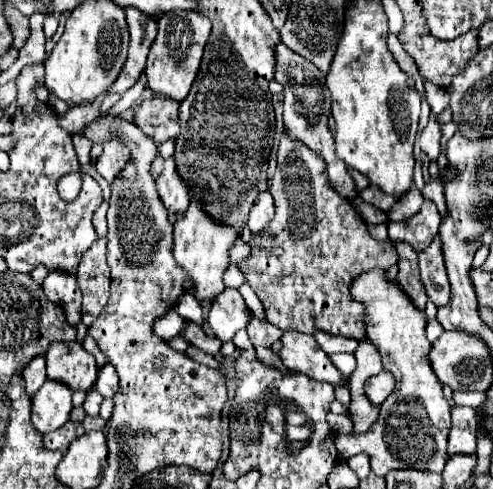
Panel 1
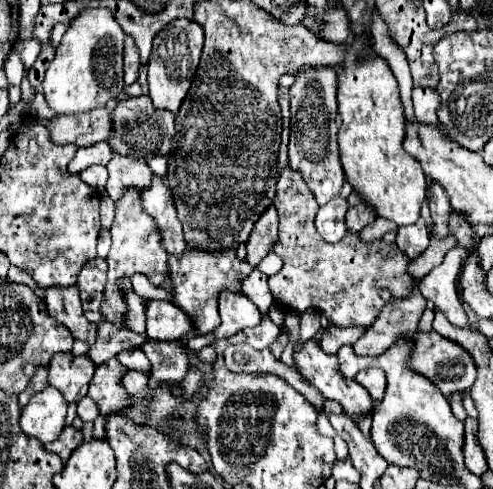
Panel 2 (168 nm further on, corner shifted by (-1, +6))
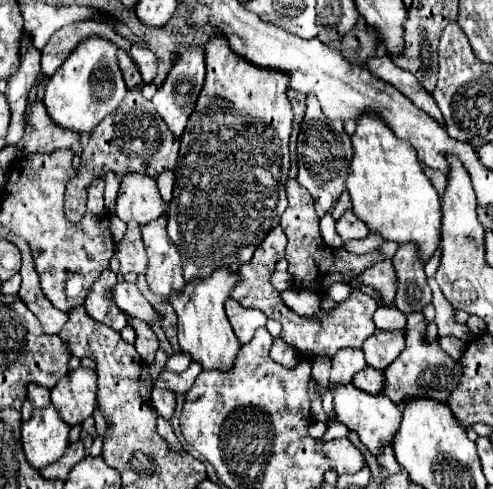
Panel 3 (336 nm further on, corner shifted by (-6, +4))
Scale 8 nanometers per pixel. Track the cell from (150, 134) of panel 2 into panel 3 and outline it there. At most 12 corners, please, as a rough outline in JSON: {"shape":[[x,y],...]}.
{"shape":[[142,93],[90,133],[68,183],[78,223],[94,177],[174,169],[178,139]]}

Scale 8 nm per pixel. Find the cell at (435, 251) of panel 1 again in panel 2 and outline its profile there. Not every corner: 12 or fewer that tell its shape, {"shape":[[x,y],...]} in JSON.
{"shape":[[429,181],[427,203],[433,237],[447,237],[449,197],[437,181]]}

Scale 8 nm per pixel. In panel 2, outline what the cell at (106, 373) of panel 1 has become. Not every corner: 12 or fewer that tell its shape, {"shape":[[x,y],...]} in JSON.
{"shape":[[127,371],[123,385],[131,395],[149,387],[149,377]]}

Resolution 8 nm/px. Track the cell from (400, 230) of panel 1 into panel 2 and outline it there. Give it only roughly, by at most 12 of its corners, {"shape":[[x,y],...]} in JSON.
{"shape":[[423,219],[397,229],[397,247],[409,259],[429,245]]}

